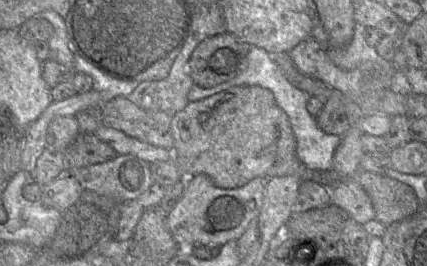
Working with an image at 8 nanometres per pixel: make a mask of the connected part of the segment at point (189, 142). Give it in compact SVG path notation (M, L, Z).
M258 85L233 86L204 99L189 102L183 110L172 116L171 132L174 138L173 158L184 176L188 177L196 174L205 174L216 186L223 189L239 188L256 177L273 178L280 176L295 176L301 180L305 180L308 179L308 176L312 175L313 171L318 171L307 168L298 159L296 154L296 139L287 114L277 103L272 91Z

